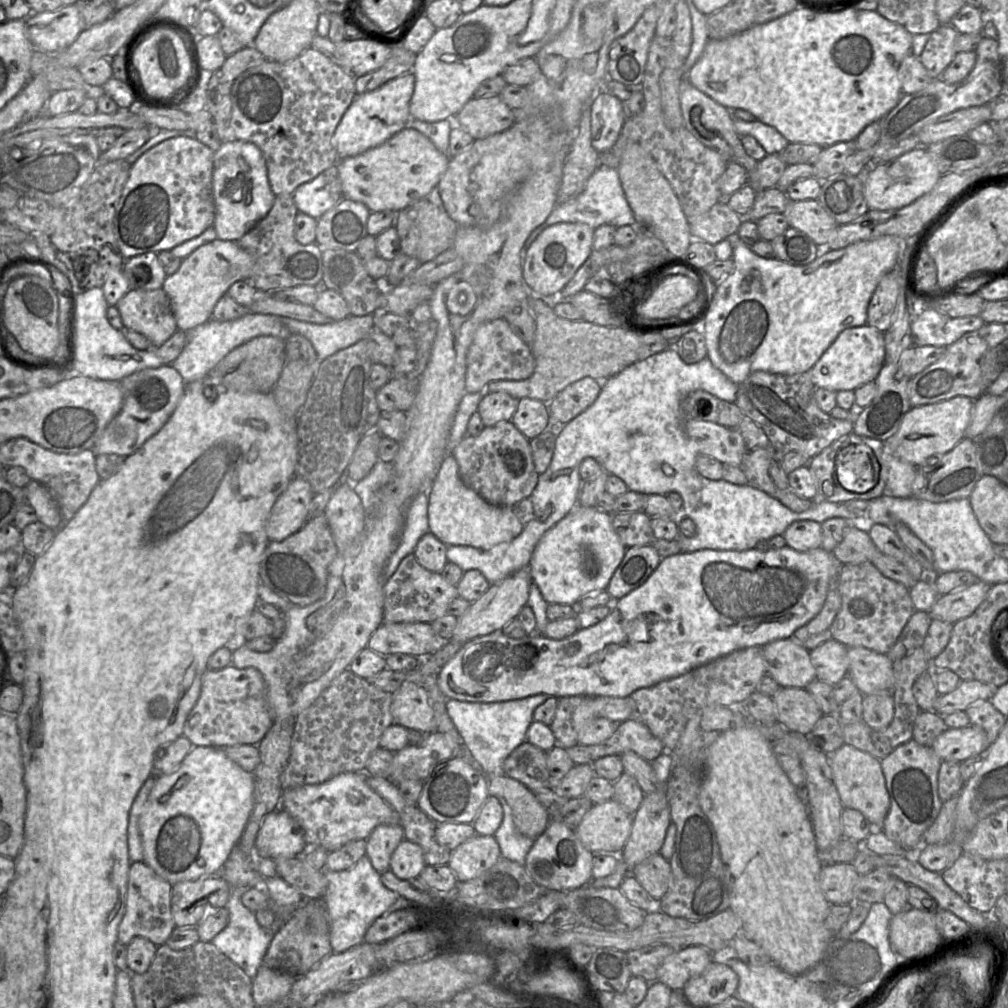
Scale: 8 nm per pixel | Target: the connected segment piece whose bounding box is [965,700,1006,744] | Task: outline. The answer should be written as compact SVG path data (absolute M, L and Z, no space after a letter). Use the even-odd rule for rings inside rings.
M990 700L978 701L970 705L966 710L970 724L982 728L987 735L989 744L997 739L1006 723L1003 716L991 703Z

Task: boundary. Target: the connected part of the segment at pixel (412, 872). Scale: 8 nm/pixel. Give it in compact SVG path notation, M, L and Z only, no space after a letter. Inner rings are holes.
M407 839L398 845L390 859L390 870L403 880L418 878L426 866L422 848Z

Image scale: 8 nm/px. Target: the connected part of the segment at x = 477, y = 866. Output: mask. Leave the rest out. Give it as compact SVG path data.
M475 834L451 852L448 866L459 882L477 878L501 857L494 836Z

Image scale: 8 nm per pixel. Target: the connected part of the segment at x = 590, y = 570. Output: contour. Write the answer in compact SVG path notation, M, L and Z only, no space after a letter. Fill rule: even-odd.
M577 505L535 546L529 562L532 582L548 604L576 606L586 595L606 590L626 550L612 527L611 514Z

